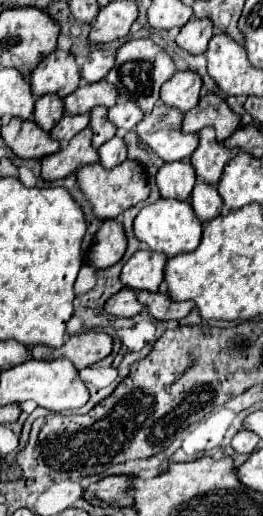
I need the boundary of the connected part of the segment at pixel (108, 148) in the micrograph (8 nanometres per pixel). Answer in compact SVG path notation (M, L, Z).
M114 136L112 140L108 140L106 144L102 144L98 148L98 156L100 156L100 164L108 170L108 168L114 168L116 164L124 162L126 160L126 144L122 138Z

